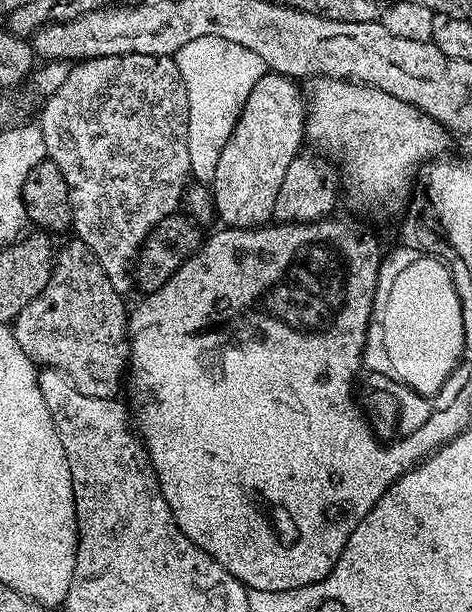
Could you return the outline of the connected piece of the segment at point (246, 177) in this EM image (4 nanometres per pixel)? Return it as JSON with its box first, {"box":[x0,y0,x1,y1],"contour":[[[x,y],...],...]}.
{"box":[209,74,307,230],"contour":[[[263,74],[257,84],[253,84],[253,92],[249,92],[249,100],[245,100],[245,108],[233,128],[233,136],[225,140],[225,148],[221,148],[221,157],[217,159],[217,172],[213,172],[213,180],[209,183],[214,213],[224,227],[237,230],[248,230],[254,226],[266,226],[273,218],[273,200],[277,200],[277,192],[281,189],[281,179],[289,164],[301,153],[305,142],[305,123],[307,120],[307,102],[305,94],[299,91],[300,83],[284,74]]]}

